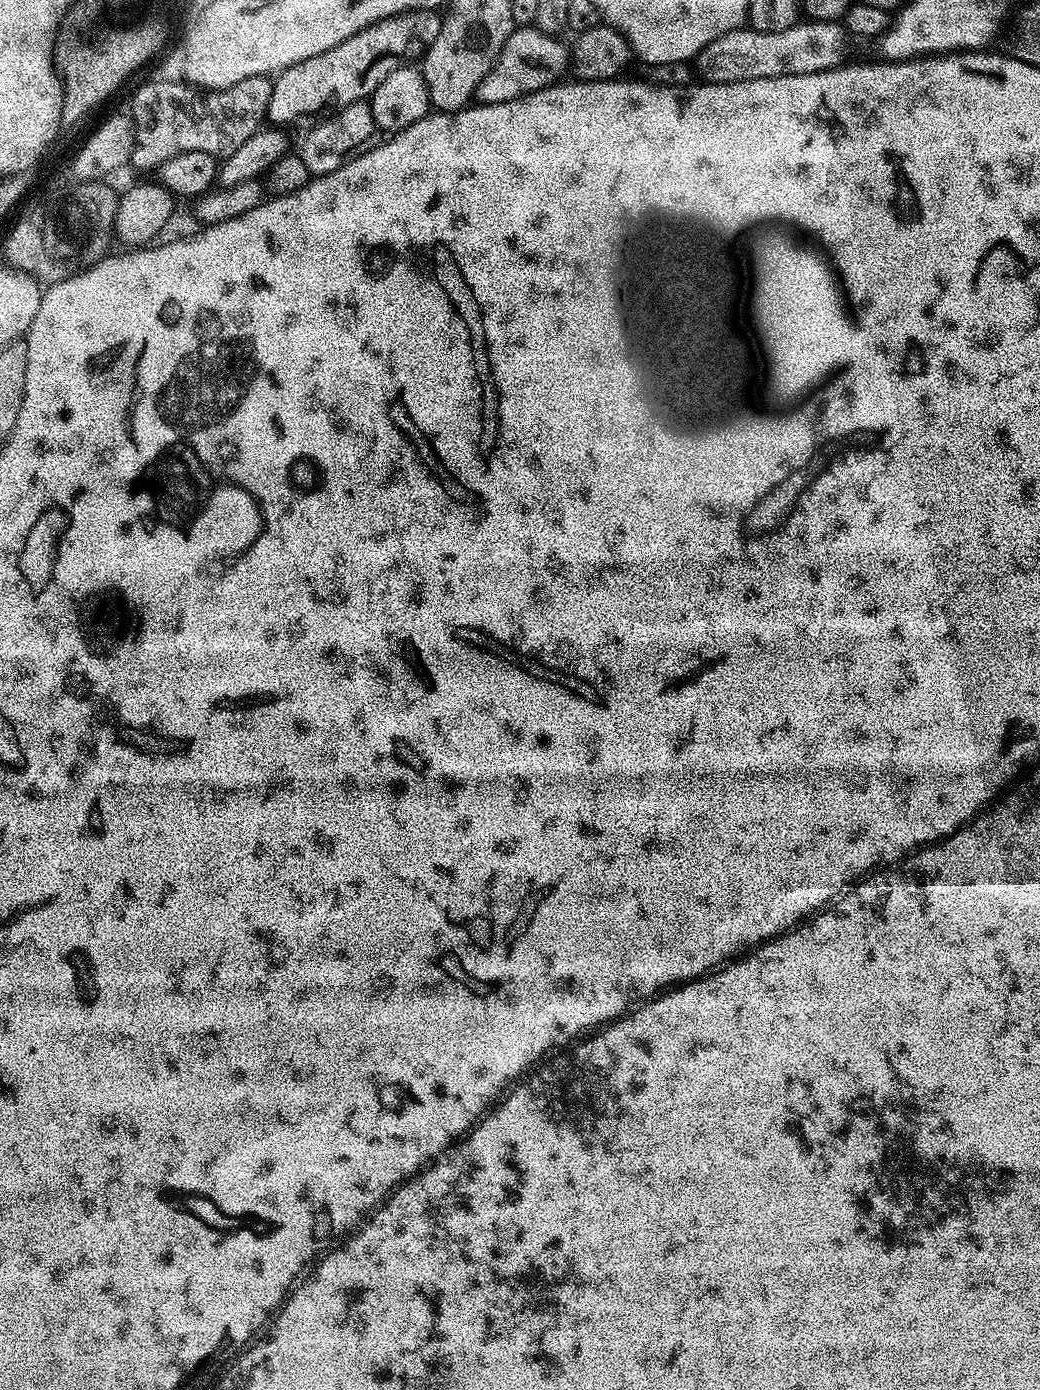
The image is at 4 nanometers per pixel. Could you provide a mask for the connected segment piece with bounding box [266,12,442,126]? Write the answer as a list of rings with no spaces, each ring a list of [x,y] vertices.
[[[403,12],[394,18],[379,20],[346,38],[346,42],[338,42],[338,46],[322,54],[284,69],[272,80],[267,123],[272,126],[307,125],[308,116],[339,112],[351,104],[367,101],[372,91],[388,75],[394,74],[394,70],[423,57],[434,38],[438,38],[441,19],[440,12]]]

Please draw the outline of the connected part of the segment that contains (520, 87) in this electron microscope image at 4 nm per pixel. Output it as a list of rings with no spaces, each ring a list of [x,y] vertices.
[[[520,26],[506,38],[496,64],[486,74],[476,91],[475,99],[481,104],[497,104],[540,92],[552,84],[561,83],[570,72],[570,48],[560,41],[559,35],[543,32],[535,26]]]

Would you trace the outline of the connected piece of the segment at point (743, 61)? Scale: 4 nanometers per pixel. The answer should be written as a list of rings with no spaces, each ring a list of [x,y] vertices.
[[[797,22],[790,30],[777,32],[755,32],[752,28],[741,26],[714,38],[710,46],[700,51],[698,72],[710,84],[729,84],[754,78],[782,78],[798,74],[825,72],[839,68],[849,59],[849,37],[839,23],[818,24]]]

